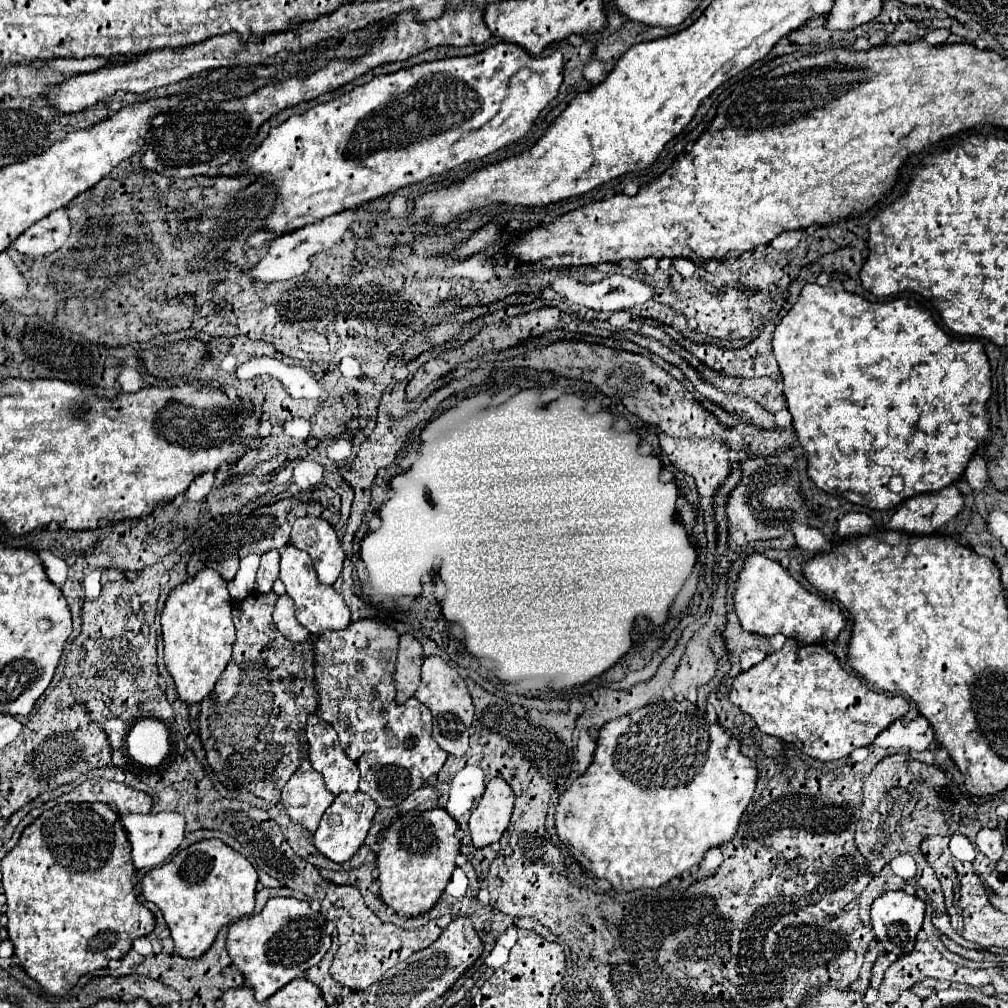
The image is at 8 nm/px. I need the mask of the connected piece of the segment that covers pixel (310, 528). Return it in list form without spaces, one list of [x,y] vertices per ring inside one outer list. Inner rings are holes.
[[[322,517],[298,519],[292,527],[290,543],[312,557],[318,581],[322,585],[334,585],[342,571],[344,551],[334,527],[328,521],[322,521]]]

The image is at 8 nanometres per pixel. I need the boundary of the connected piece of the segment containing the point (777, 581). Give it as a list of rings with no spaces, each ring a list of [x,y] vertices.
[[[758,553],[746,559],[738,575],[734,609],[744,631],[764,637],[782,633],[804,645],[834,641],[846,627],[846,619],[834,601],[808,593],[780,563]]]

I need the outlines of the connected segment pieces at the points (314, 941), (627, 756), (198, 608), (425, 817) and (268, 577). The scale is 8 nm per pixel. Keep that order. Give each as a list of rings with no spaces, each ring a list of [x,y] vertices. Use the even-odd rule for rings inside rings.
[[[270,899],[266,907],[252,917],[238,919],[226,935],[226,949],[234,967],[244,975],[246,985],[254,989],[258,1003],[272,997],[292,979],[298,979],[316,965],[330,949],[326,919],[310,909],[308,901]]]
[[[674,699],[658,701],[654,705],[646,705],[646,709],[640,709],[640,711],[634,711],[634,713],[622,717],[622,719],[608,721],[598,731],[596,751],[594,751],[594,759],[592,759],[590,767],[586,769],[584,775],[580,775],[572,783],[572,787],[566,793],[560,795],[560,801],[556,807],[556,817],[554,817],[558,839],[572,851],[576,861],[586,871],[594,873],[594,877],[598,877],[598,879],[606,879],[612,885],[612,889],[618,893],[628,893],[628,891],[636,891],[636,889],[658,889],[658,887],[666,885],[670,879],[690,873],[692,867],[700,865],[700,861],[708,849],[720,847],[722,843],[730,841],[730,837],[736,833],[740,817],[742,817],[744,809],[748,807],[752,793],[756,789],[756,775],[758,775],[756,763],[750,761],[748,757],[744,757],[738,747],[740,747],[740,743],[728,731],[724,731],[718,723],[710,723],[706,713],[702,709],[698,709],[696,705],[692,705],[690,701],[674,701]]]
[[[202,569],[196,577],[178,585],[166,599],[162,611],[164,663],[176,683],[180,701],[186,705],[200,703],[214,691],[216,681],[224,673],[232,645],[236,641],[232,623],[232,599],[226,581],[214,569]]]
[[[434,807],[430,811],[410,811],[398,817],[378,839],[380,851],[376,855],[380,899],[394,909],[394,913],[406,917],[418,917],[428,913],[440,899],[448,885],[452,871],[456,869],[456,851],[460,853],[460,841],[456,849],[456,823],[452,817]]]
[[[268,551],[262,555],[260,567],[256,573],[256,587],[254,587],[258,593],[270,593],[272,591],[272,583],[278,577],[278,563],[280,563],[278,551]]]

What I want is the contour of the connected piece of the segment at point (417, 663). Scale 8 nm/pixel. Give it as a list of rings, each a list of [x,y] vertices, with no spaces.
[[[400,635],[400,647],[396,657],[396,703],[404,703],[414,695],[420,683],[420,667],[422,667],[422,645],[410,635]]]

